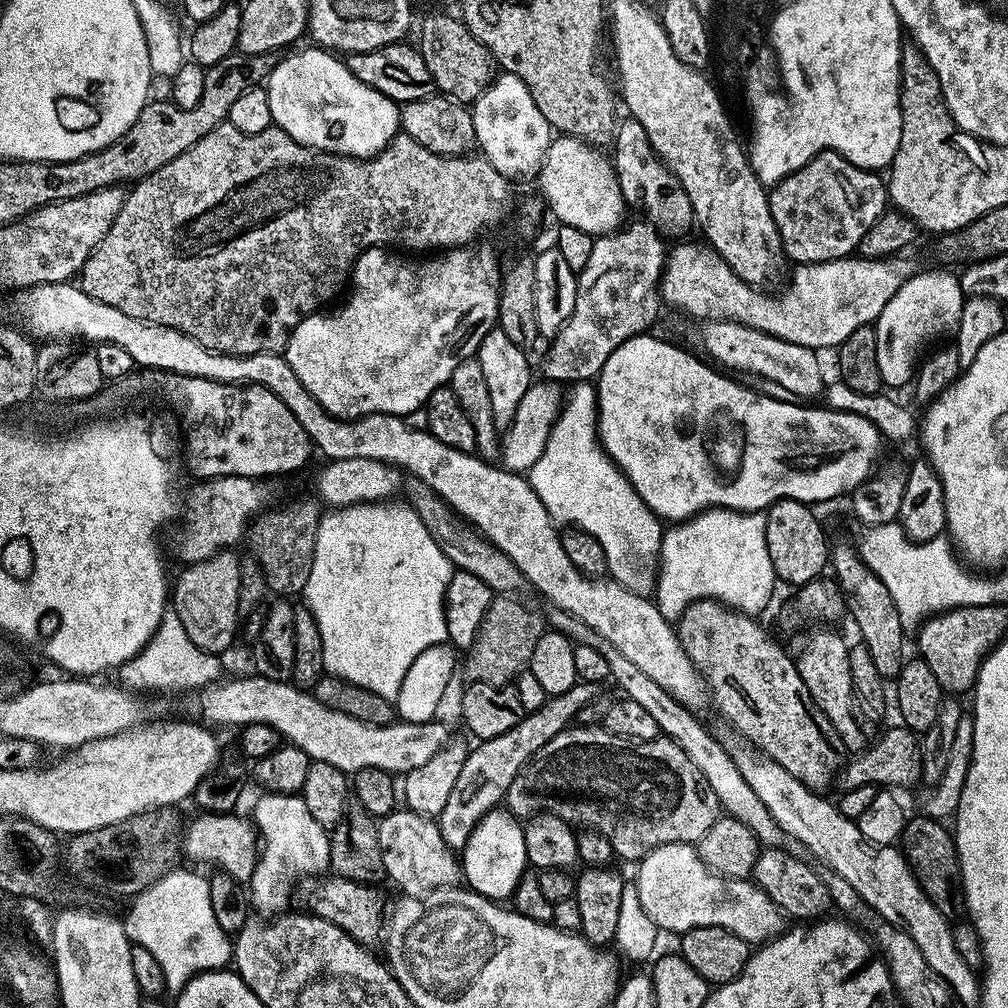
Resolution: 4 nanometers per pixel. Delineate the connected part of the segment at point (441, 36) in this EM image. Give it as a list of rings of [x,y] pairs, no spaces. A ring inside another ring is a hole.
[[[436,12],[433,16],[426,17],[421,24],[419,21],[418,47],[426,62],[426,67],[430,70],[430,78],[434,78],[436,83],[436,92],[468,106],[472,101],[478,99],[492,83],[494,61],[486,50],[486,46],[482,46],[482,42],[478,42],[474,34],[470,34],[463,19],[453,16],[447,16],[444,12]]]

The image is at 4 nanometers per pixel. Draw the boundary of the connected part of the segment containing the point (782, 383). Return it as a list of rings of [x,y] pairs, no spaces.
[[[709,320],[701,326],[700,344],[706,352],[704,354],[713,361],[718,360],[721,367],[730,368],[728,370],[732,372],[736,369],[762,376],[786,390],[787,395],[800,400],[811,400],[823,393],[822,368],[815,349],[798,346],[730,320]]]

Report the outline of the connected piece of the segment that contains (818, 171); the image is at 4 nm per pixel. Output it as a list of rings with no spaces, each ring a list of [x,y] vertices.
[[[826,151],[819,152],[813,160],[771,185],[768,201],[774,226],[778,226],[782,238],[785,257],[796,264],[822,264],[853,255],[859,249],[866,230],[870,230],[870,226],[884,215],[889,198],[885,177],[879,171],[859,168],[844,156]]]

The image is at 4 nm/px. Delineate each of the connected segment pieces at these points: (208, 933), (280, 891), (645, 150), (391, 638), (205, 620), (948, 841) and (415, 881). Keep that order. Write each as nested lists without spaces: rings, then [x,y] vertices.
[[[196,872],[166,873],[131,901],[132,909],[122,923],[133,945],[150,950],[162,968],[164,986],[169,993],[178,994],[188,981],[201,972],[215,972],[233,959],[234,944],[229,933],[218,926],[210,906],[209,877]]]
[[[281,792],[263,793],[264,797],[256,804],[256,816],[254,823],[262,837],[262,855],[259,857],[255,872],[252,873],[250,887],[252,887],[252,896],[250,895],[250,904],[253,909],[256,908],[260,914],[280,914],[285,911],[284,908],[291,898],[292,892],[290,884],[294,883],[299,876],[316,876],[319,872],[327,873],[330,868],[330,839],[329,829],[326,829],[311,816],[310,810],[306,810],[306,802],[303,795],[300,794],[282,794]]]
[[[631,118],[625,119],[617,127],[614,133],[614,149],[616,148],[616,156],[614,155],[614,167],[618,176],[618,184],[622,190],[625,201],[629,205],[632,204],[636,208],[641,208],[645,212],[643,215],[649,223],[655,225],[657,232],[661,237],[680,236],[676,238],[684,238],[688,231],[693,231],[696,215],[694,214],[694,206],[690,206],[690,194],[686,194],[686,190],[682,190],[682,182],[678,182],[678,178],[671,170],[660,160],[660,156],[650,146],[650,138],[646,138],[646,130],[642,130],[642,122]]]
[[[396,503],[352,504],[321,515],[314,562],[302,593],[322,634],[325,669],[390,701],[395,701],[402,678],[406,678],[406,670],[410,670],[414,658],[422,650],[448,639],[444,595],[454,571],[454,565],[421,522],[415,507],[403,508]]]
[[[232,550],[216,552],[202,562],[187,565],[183,569],[185,572],[177,580],[175,577],[174,587],[170,592],[170,604],[176,613],[176,617],[182,622],[182,626],[186,626],[186,634],[190,637],[190,642],[194,642],[194,646],[198,646],[198,650],[203,652],[224,654],[224,651],[231,646],[236,632],[238,636],[238,625],[242,620],[242,613],[238,610],[241,557],[235,556],[234,553],[235,551]]]
[[[920,814],[907,821],[904,826],[904,835],[902,837],[902,851],[905,858],[908,859],[908,865],[912,868],[912,873],[916,875],[916,880],[922,886],[922,890],[930,898],[930,902],[943,916],[955,918],[963,917],[966,912],[964,903],[964,879],[960,873],[960,859],[956,849],[956,838],[951,831],[943,828],[945,826],[939,819],[932,819],[927,814]]]
[[[397,810],[379,821],[378,838],[384,872],[403,889],[403,893],[420,896],[436,888],[451,888],[461,883],[462,868],[457,853],[442,838],[435,819]]]

